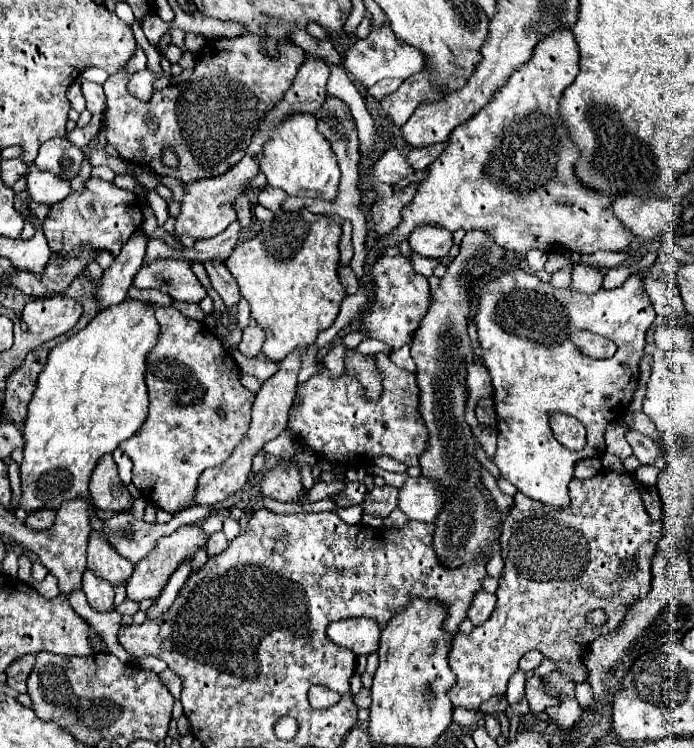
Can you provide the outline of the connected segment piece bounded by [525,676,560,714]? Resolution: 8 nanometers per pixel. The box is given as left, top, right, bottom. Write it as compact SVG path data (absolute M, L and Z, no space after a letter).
M533 676L526 681L525 695L529 701L530 713L539 714L547 707L560 703L558 698L546 695L540 677Z

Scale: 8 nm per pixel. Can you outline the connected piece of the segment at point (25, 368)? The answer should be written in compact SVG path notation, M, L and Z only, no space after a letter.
M67 336L55 338L47 344L41 344L39 348L31 350L21 366L17 366L9 376L7 376L7 388L5 388L5 398L3 398L3 420L11 424L23 424L27 416L27 406L33 398L33 392L37 388L37 378L41 370L47 364L47 354L49 348L63 342Z

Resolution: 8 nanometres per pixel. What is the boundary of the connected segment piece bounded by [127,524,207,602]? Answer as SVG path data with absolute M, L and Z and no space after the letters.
M195 524L183 526L183 528L175 530L171 536L161 538L157 542L157 546L141 562L137 562L137 568L133 570L133 574L131 574L129 582L127 582L127 598L135 600L135 602L141 602L145 598L157 598L159 592L163 590L163 584L167 584L171 572L175 572L177 564L187 560L189 556L193 556L205 542L207 542L207 536Z

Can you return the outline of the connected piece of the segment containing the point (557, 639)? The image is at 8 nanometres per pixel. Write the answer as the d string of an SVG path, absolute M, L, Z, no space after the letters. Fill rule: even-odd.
M605 470L589 480L573 478L569 482L569 496L569 508L565 508L565 512L555 512L551 506L539 504L521 492L515 494L515 504L509 510L499 538L505 568L499 578L497 606L487 622L475 626L469 634L459 632L451 642L449 666L457 676L457 682L447 690L447 696L453 706L479 710L481 702L491 696L505 694L509 676L517 670L521 656L529 650L543 652L557 662L559 670L571 672L577 682L583 682L585 672L581 660L587 654L591 640L599 634L615 630L627 608L649 592L651 558L657 542L661 540L661 520L653 520L647 514L641 498L641 482L635 474ZM597 608L607 614L607 622L603 626L593 626L587 622L587 614Z

